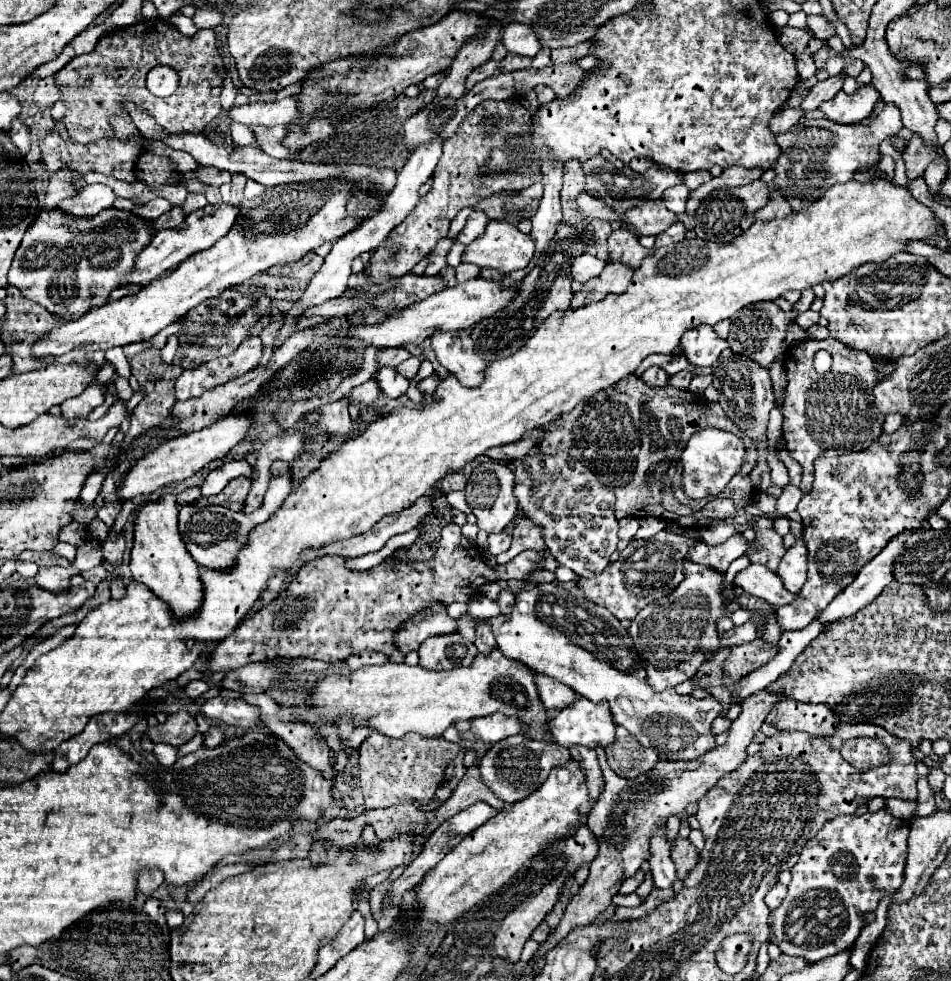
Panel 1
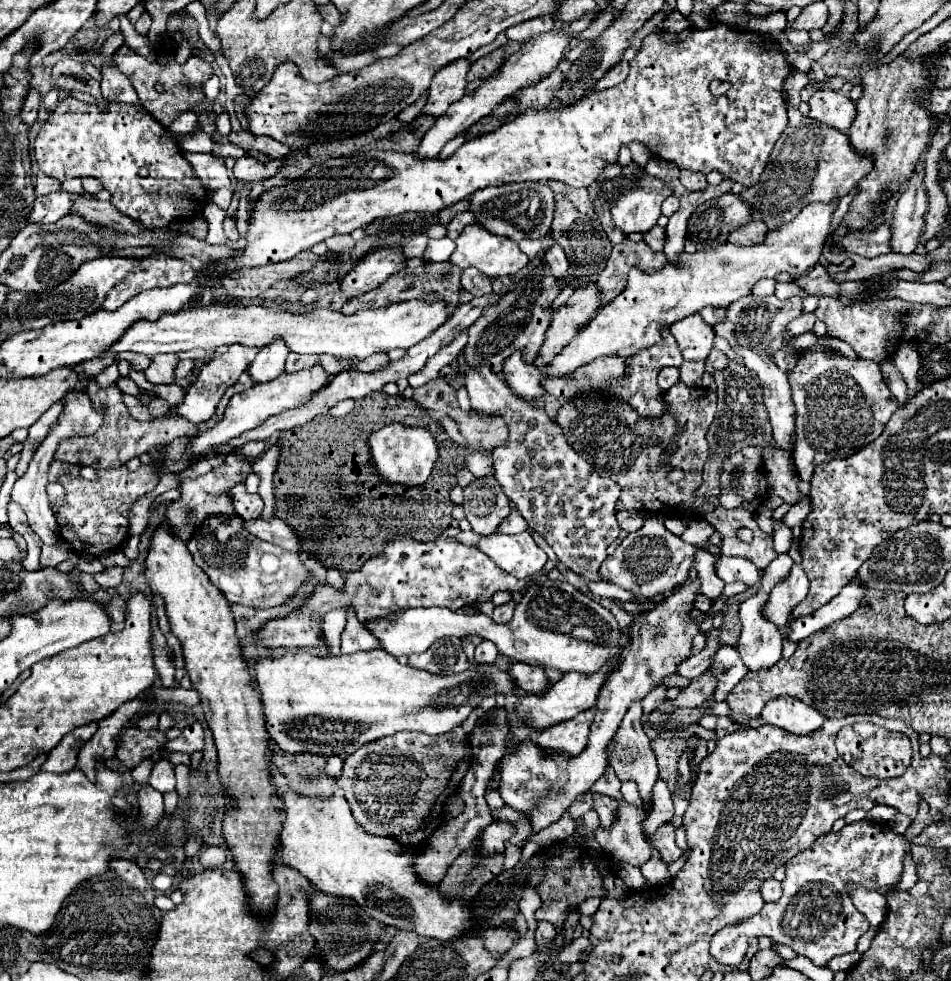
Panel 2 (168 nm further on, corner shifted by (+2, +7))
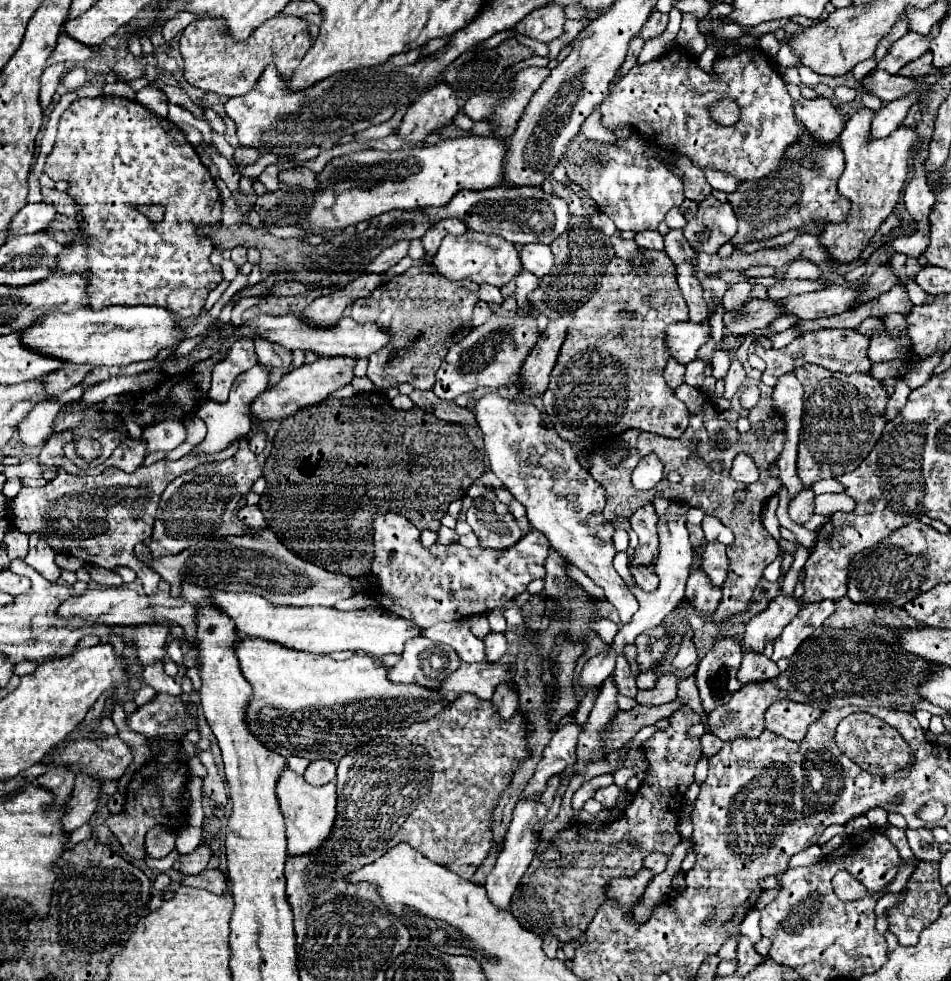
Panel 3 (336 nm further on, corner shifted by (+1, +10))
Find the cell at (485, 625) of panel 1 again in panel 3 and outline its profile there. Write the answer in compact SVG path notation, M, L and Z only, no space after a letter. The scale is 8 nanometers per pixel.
M465 620L435 624L427 630L423 630L423 636L431 638L435 642L441 642L441 644L449 644L451 648L455 648L459 652L463 662L485 662L487 660L483 640L473 636L473 632L469 630Z

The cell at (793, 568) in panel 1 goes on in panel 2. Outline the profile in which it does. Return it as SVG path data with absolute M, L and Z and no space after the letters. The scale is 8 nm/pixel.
M794 565L788 579L776 585L764 605L764 617L776 627L784 627L790 621L792 609L806 597L808 577L804 575L802 565Z

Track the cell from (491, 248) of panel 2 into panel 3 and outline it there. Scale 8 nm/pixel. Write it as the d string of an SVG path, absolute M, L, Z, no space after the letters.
M467 230L465 234L459 234L459 236L455 236L455 234L445 236L433 258L433 266L437 268L437 272L441 272L449 280L469 278L477 284L487 282L497 288L507 284L511 278L517 276L519 270L523 270L521 256L511 242L501 240L501 236L479 234L475 230Z

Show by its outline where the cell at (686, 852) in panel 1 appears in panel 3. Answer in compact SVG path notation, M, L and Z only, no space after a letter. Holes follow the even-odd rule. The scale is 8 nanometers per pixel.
M689 706L673 712L669 728L657 730L645 742L645 758L649 762L647 782L637 792L633 804L611 824L603 824L593 830L587 824L571 824L557 832L551 842L539 842L539 854L535 854L529 870L523 874L513 898L511 914L519 924L539 936L553 934L561 942L577 940L579 934L593 920L597 908L607 900L607 886L615 878L629 878L643 868L643 858L649 852L673 854L673 848L681 842L677 832L677 804L693 782L695 764L701 758L701 738L691 734L693 724L701 722ZM547 846L557 848L561 858L553 862L541 860Z

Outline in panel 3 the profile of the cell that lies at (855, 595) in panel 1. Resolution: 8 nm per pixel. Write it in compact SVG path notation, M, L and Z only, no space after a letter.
M823 600L817 604L803 606L801 612L785 626L781 636L775 640L775 652L771 660L777 662L783 656L789 658L799 648L799 644L805 638L809 638L825 622L825 618L829 618L833 612L835 612L833 600Z

